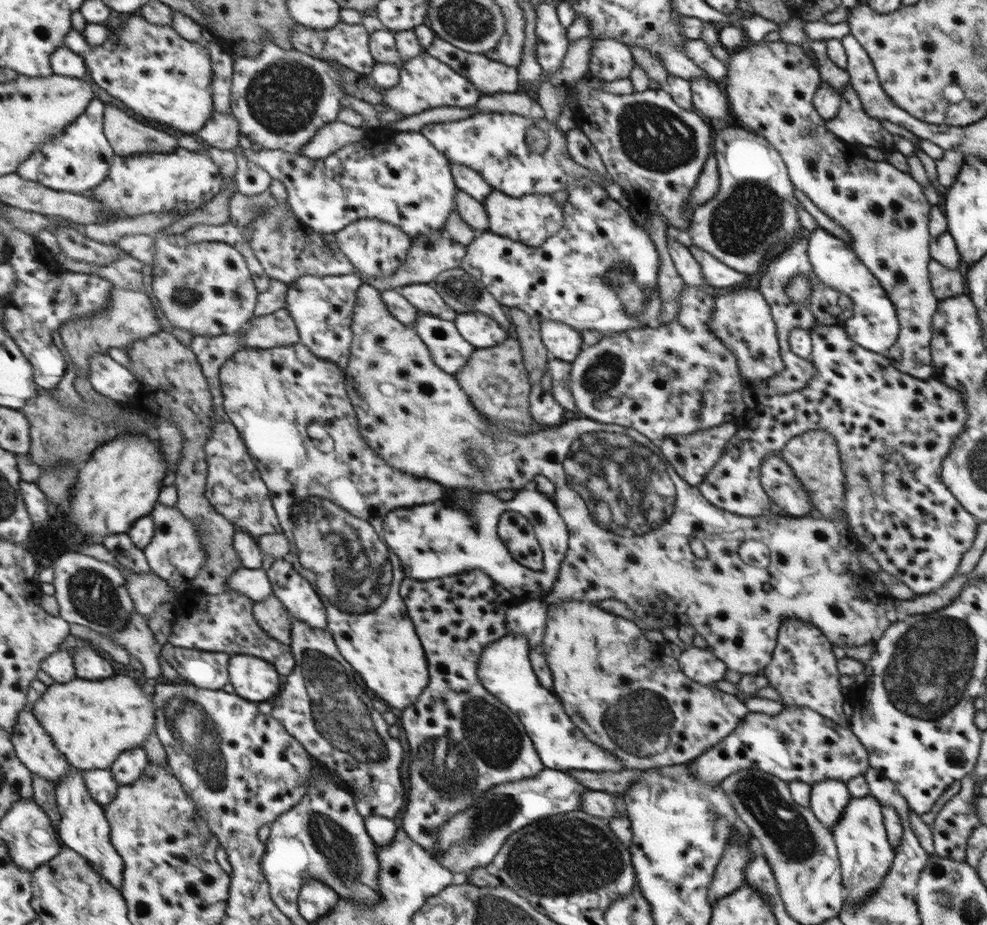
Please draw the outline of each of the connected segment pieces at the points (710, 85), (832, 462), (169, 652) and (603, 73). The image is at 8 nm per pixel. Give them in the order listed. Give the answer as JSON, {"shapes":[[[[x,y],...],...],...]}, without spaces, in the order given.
{"shapes":[[[[695,78],[689,81],[695,110],[702,112],[706,118],[726,118],[728,104],[722,90],[707,78]]],[[[814,430],[794,436],[781,451],[786,464],[790,464],[794,476],[807,493],[811,501],[809,517],[840,521],[846,512],[845,505],[845,472],[841,460],[841,452],[837,448],[837,441],[826,430]]],[[[171,642],[162,648],[162,655],[186,681],[199,686],[200,688],[222,690],[226,684],[230,684],[230,682],[232,682],[231,672],[229,669],[232,655],[223,652],[220,652],[220,654],[214,654],[198,649],[178,647]]],[[[596,40],[591,47],[588,72],[605,82],[629,78],[636,66],[633,55],[629,46],[621,41]]]]}

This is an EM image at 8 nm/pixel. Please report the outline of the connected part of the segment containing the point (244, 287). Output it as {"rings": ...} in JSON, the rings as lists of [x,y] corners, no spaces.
{"rings":[[[189,233],[156,236],[156,262],[154,262],[154,295],[160,308],[174,326],[191,331],[194,336],[231,335],[244,330],[257,314],[261,294],[250,270],[247,258],[232,244],[226,242],[191,242]]]}

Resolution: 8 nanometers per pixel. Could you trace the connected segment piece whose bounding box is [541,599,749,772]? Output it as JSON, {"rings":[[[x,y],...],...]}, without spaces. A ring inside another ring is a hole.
{"rings":[[[566,599],[547,603],[547,608],[541,644],[553,671],[553,691],[564,705],[565,712],[574,716],[573,723],[584,736],[618,755],[625,762],[625,769],[640,772],[689,763],[733,734],[741,720],[749,714],[748,706],[735,695],[688,678],[680,669],[679,660],[664,655],[660,645],[648,641],[643,634],[645,630],[626,618],[598,607],[598,602]],[[634,690],[652,690],[664,696],[670,710],[676,714],[670,730],[668,752],[638,758],[620,750],[612,738],[602,732],[608,700],[626,696]]]}

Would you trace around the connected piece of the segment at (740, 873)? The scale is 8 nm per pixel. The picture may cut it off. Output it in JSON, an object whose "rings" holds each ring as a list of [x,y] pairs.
{"rings":[[[746,841],[727,843],[724,858],[717,865],[713,884],[709,887],[709,900],[714,903],[718,899],[738,890],[745,884],[746,864],[750,862],[750,851]]]}

